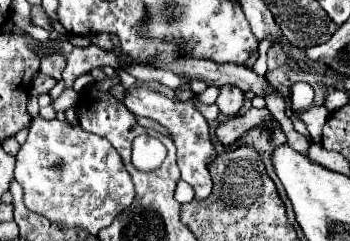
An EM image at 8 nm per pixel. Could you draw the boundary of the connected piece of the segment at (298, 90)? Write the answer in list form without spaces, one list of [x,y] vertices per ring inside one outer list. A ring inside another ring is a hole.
[[[297,82],[292,86],[292,109],[299,111],[311,106],[314,99],[314,90],[306,82]]]

